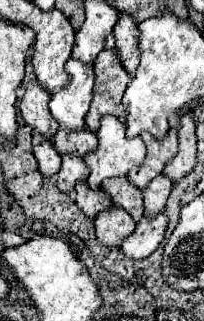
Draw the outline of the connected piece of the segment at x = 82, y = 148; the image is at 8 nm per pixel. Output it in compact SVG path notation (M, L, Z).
M86 126L80 128L80 130L64 130L64 128L58 128L56 136L54 136L54 146L60 154L78 154L78 156L84 156L86 152L94 150L98 144L98 138L94 132L90 132Z

